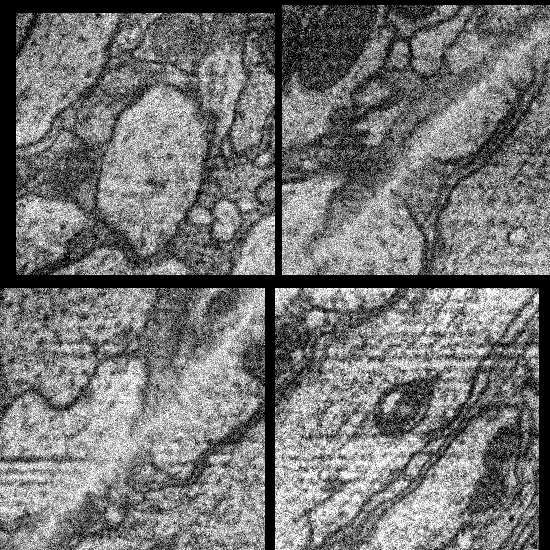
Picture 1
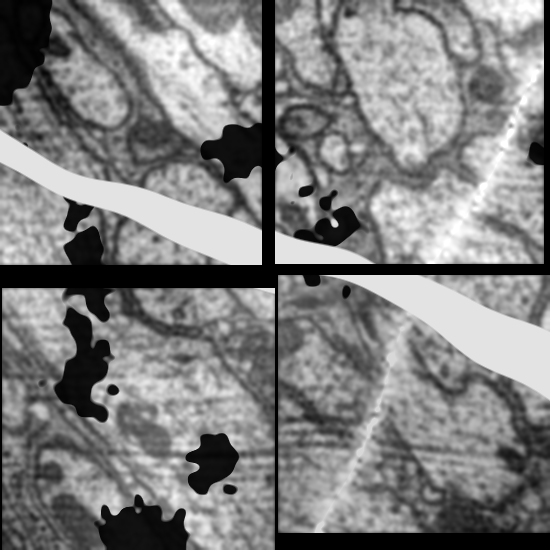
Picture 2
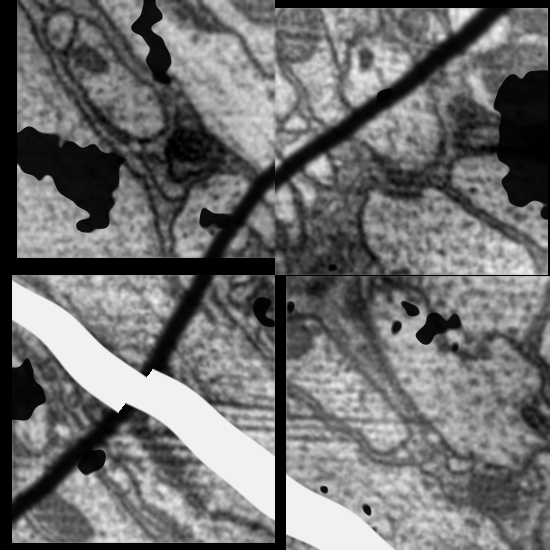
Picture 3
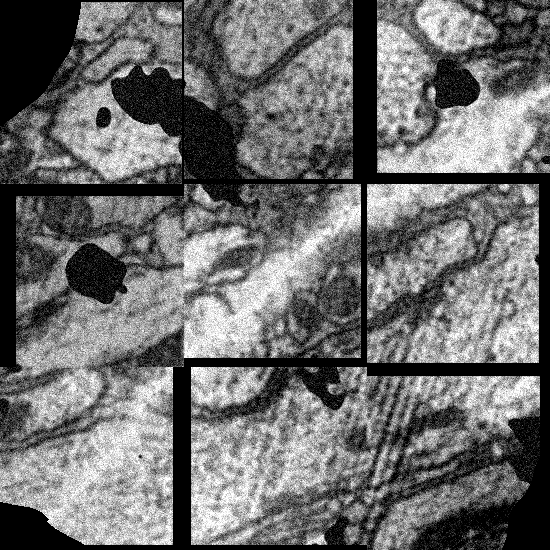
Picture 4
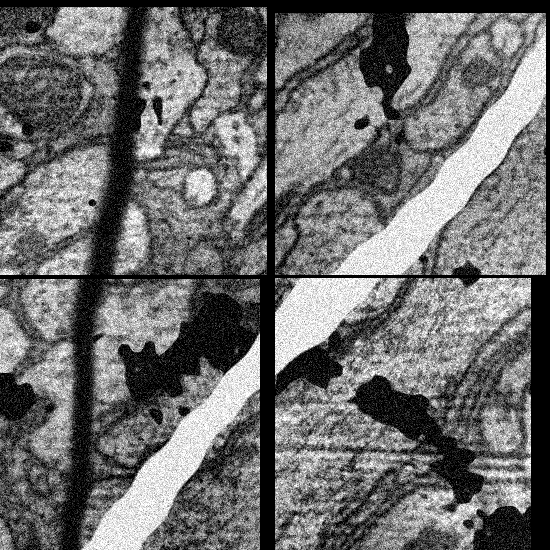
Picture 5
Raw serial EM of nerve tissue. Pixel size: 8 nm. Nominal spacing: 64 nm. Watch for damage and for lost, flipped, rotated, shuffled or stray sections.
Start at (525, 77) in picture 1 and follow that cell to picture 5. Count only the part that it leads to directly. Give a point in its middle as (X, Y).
(508, 37)

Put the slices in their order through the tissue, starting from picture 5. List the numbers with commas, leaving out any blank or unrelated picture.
5, 4, 3, 2, 1

